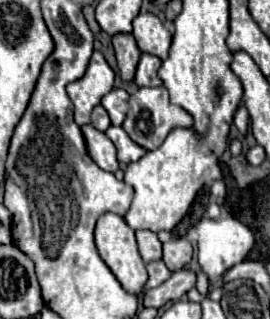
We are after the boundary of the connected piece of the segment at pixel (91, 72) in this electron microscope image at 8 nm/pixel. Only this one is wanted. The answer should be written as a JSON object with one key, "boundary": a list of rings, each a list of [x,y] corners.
{"boundary":[[[94,50],[86,74],[76,82],[66,86],[68,98],[74,104],[74,122],[84,126],[90,122],[90,112],[96,104],[100,104],[102,96],[106,96],[114,86],[114,72],[106,64],[104,56]]]}

